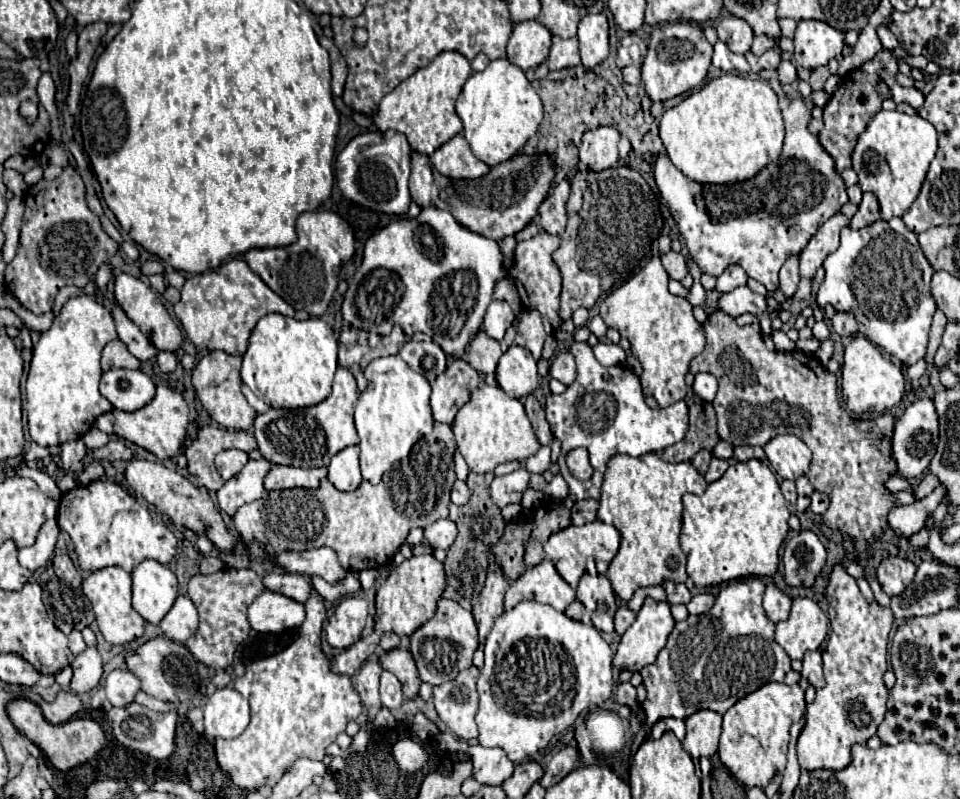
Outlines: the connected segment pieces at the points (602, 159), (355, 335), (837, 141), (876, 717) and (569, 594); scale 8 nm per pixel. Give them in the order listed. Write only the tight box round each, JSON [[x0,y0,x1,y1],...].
[[580,126,620,172],[338,326,406,390],[818,48,924,172],[798,564,892,770],[504,560,576,612]]

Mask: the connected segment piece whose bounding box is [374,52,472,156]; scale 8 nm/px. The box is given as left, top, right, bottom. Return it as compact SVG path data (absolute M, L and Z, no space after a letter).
M442 52L426 68L420 68L410 78L400 82L390 94L380 102L374 114L374 124L378 130L398 130L406 134L412 150L430 156L444 142L462 132L462 120L456 114L456 98L462 92L464 82L472 74L470 62L460 52Z

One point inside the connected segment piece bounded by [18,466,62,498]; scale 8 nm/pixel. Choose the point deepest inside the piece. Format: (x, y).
(40, 478)

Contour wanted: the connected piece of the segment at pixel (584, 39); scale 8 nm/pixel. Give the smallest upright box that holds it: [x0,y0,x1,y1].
[578,14,608,66]

